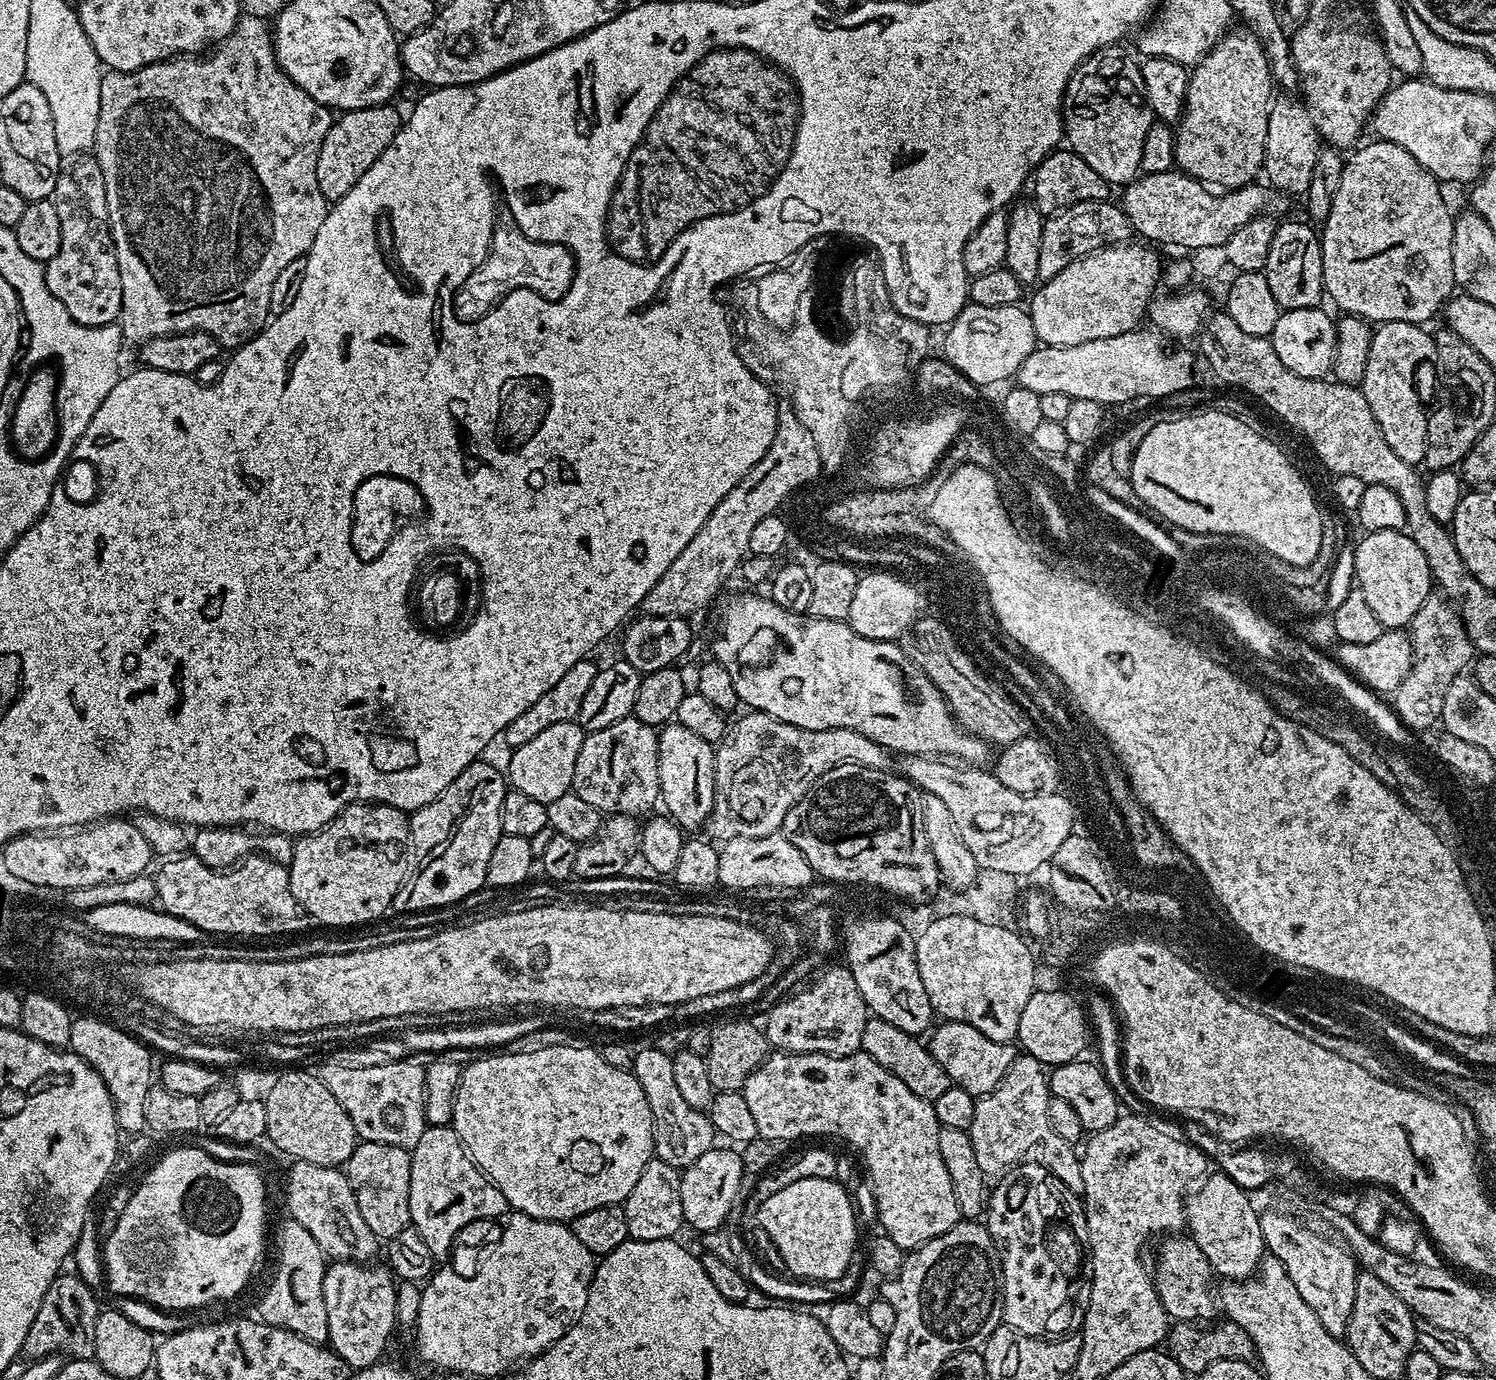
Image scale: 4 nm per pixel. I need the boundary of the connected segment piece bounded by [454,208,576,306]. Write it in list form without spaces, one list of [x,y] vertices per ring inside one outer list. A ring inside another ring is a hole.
[[[504,208],[497,213],[487,257],[468,276],[460,292],[456,294],[454,302],[462,306],[490,306],[488,300],[501,296],[504,290],[513,286],[538,293],[546,301],[560,301],[569,292],[575,276],[575,256],[564,244],[540,243],[530,239],[517,226],[512,212]]]

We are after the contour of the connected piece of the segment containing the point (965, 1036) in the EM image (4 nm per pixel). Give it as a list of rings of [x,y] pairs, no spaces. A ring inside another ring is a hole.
[[[944,1020],[937,1023],[931,1029],[926,1043],[930,1054],[934,1054],[942,1070],[946,1070],[953,1085],[977,1098],[996,1089],[998,1082],[1002,1082],[1002,1078],[1008,1073],[1018,1055],[1015,1043],[994,1042],[994,1038],[986,1038],[982,1030],[974,1030],[974,1026],[957,1020]]]

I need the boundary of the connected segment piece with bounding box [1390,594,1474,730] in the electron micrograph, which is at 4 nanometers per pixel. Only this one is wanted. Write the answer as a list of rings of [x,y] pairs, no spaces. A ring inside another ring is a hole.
[[[1433,594],[1418,606],[1410,625],[1412,642],[1412,665],[1401,685],[1391,693],[1390,704],[1406,727],[1419,730],[1436,724],[1442,714],[1443,698],[1451,683],[1465,675],[1466,667],[1474,660],[1474,649],[1460,621],[1460,614],[1444,599]]]

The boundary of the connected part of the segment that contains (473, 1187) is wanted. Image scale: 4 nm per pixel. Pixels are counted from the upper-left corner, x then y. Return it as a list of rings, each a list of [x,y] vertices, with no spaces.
[[[450,1126],[425,1127],[422,1138],[418,1138],[418,1146],[410,1151],[411,1227],[422,1234],[426,1246],[430,1246],[430,1254],[444,1262],[449,1259],[452,1243],[462,1226],[475,1220],[496,1220],[509,1211],[509,1206],[506,1198],[502,1198],[502,1190],[488,1181]]]

